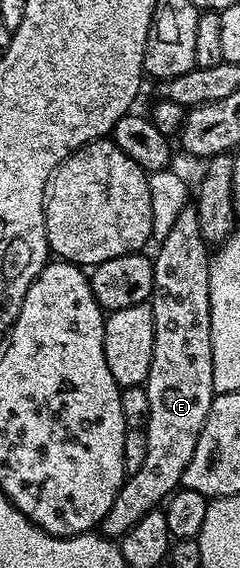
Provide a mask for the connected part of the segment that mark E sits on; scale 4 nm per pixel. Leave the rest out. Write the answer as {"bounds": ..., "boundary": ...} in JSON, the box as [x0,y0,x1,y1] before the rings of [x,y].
{"bounds":[100,207,216,539],"boundary":[[[192,207],[181,209],[164,239],[157,242],[158,254],[153,254],[152,291],[149,305],[152,307],[154,320],[154,346],[152,347],[152,363],[144,382],[148,395],[148,423],[144,430],[148,439],[148,455],[144,455],[144,467],[140,471],[129,474],[122,482],[116,499],[104,515],[100,529],[111,539],[120,539],[148,511],[159,508],[181,486],[182,476],[192,459],[192,451],[196,451],[196,439],[204,427],[204,419],[208,419],[208,407],[212,407],[212,399],[216,396],[212,383],[212,327],[210,326],[210,296],[208,295],[208,279],[210,278],[211,252],[206,240],[200,235],[200,219],[196,219],[196,211]]]}

